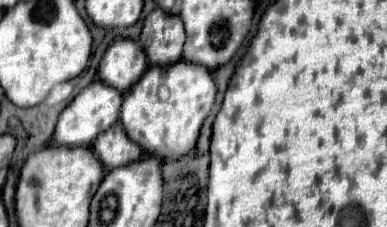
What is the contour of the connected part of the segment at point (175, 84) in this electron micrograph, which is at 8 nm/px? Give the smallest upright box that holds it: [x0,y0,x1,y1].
[120,61,216,159]

